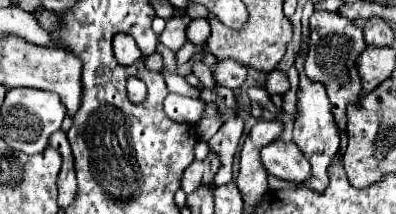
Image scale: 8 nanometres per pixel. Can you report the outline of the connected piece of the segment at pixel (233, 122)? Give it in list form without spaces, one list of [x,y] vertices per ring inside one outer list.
[[[231,118],[227,120],[219,132],[207,142],[209,150],[213,150],[213,154],[217,154],[217,158],[221,158],[221,170],[217,172],[213,184],[215,186],[225,186],[227,182],[231,182],[231,166],[233,166],[233,156],[239,144],[239,138],[243,134],[243,120],[241,118]]]

